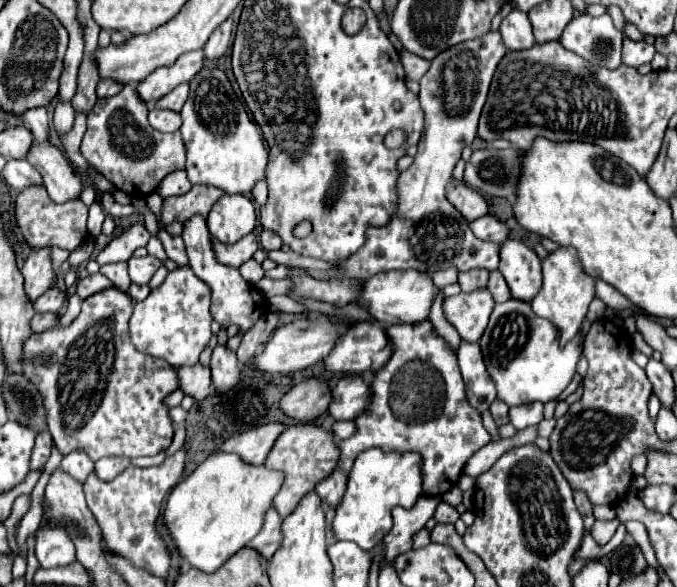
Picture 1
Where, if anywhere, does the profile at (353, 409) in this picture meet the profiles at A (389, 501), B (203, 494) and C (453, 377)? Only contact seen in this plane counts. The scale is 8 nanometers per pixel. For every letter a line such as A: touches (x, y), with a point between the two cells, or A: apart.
A: apart
B: apart
C: touches (367, 402)

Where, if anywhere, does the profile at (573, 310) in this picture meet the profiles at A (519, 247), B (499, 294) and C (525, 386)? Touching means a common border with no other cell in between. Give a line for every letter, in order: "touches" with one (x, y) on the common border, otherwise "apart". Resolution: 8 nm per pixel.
A: touches (542, 281)
B: apart
C: touches (551, 323)

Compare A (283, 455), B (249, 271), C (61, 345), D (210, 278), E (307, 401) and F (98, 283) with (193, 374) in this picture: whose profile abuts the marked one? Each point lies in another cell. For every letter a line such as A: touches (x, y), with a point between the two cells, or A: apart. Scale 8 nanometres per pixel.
A: apart
B: apart
C: touches (179, 378)
D: apart
E: apart
F: apart

